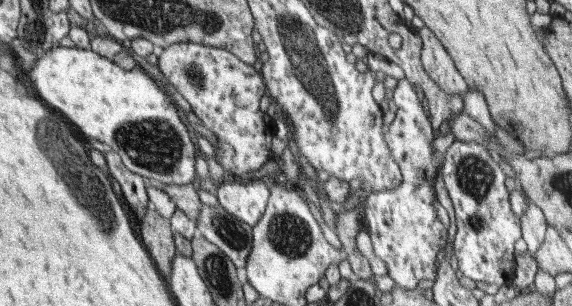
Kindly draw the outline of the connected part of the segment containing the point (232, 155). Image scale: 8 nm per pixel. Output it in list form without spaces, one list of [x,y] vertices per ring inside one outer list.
[[[179,42],[164,48],[158,68],[191,105],[203,127],[213,131],[217,139],[213,145],[215,160],[228,178],[245,179],[247,174],[263,168],[271,157],[272,137],[277,134],[275,122],[259,107],[259,99],[265,95],[265,83],[253,66],[223,48]]]

